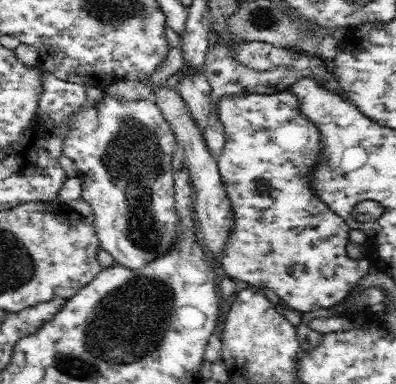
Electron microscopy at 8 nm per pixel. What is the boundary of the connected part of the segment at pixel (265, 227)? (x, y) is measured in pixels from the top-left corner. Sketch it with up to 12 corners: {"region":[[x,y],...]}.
{"region":[[289,90],[233,94],[216,157],[223,269],[301,314],[372,269],[313,192],[321,133]]}

